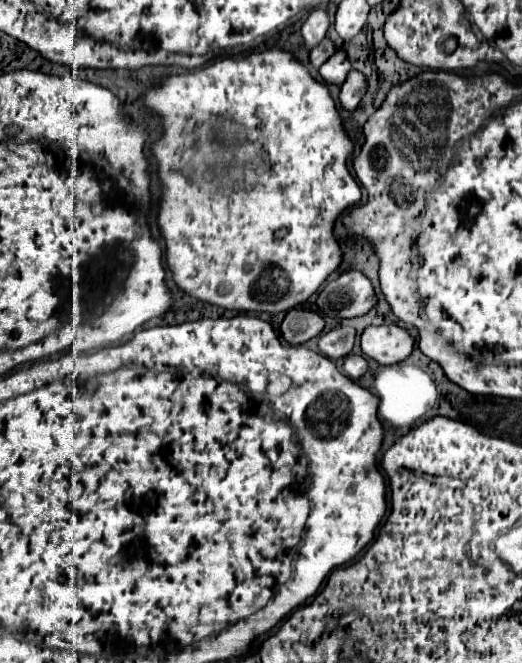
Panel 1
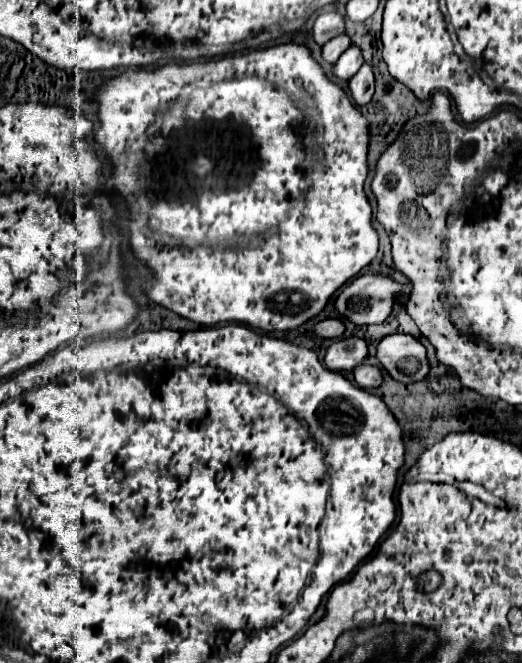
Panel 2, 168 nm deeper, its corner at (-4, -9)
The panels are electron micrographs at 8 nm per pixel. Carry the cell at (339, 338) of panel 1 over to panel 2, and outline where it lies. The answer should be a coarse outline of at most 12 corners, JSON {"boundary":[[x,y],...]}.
{"boundary":[[344,336],[330,344],[330,370],[356,368],[368,356],[366,340]]}

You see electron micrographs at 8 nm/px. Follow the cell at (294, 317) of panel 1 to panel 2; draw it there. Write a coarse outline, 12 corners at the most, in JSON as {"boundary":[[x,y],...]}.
{"boundary":[[328,318],[316,326],[322,338],[338,338],[346,326],[338,318]]}

